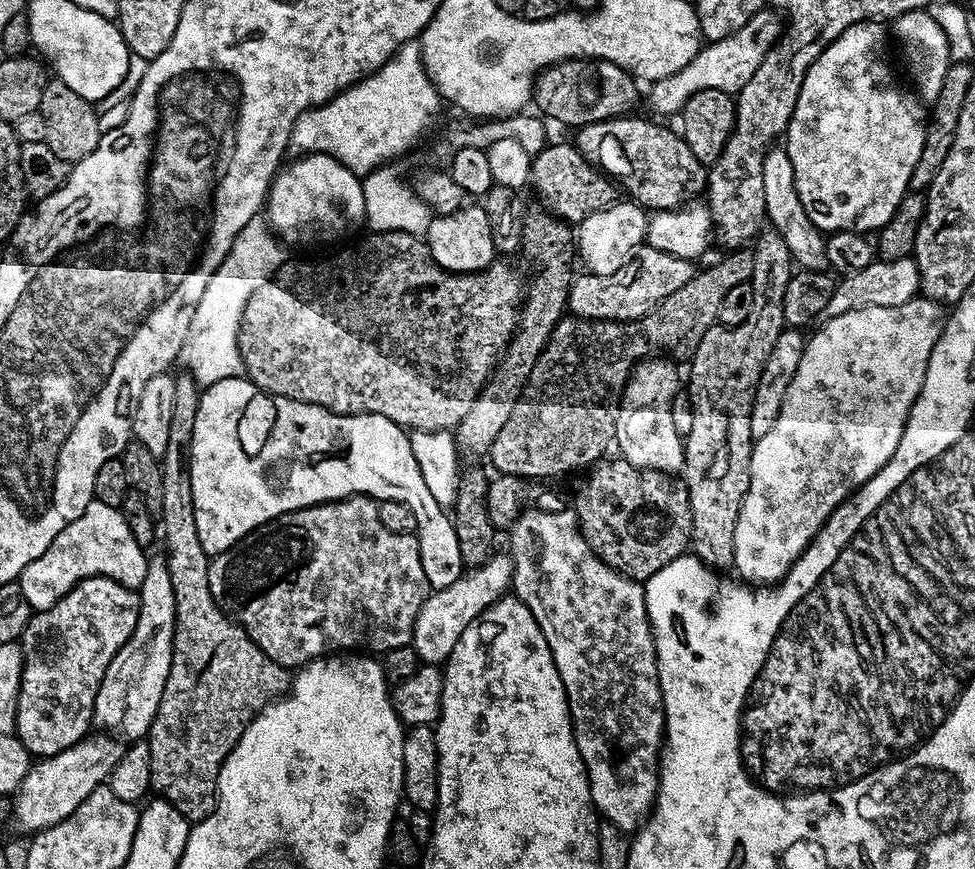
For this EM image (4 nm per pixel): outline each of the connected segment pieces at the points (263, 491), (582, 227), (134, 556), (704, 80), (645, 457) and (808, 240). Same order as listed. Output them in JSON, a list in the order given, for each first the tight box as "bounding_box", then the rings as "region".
[{"bounding_box":[190,376,466,589],"region":[[[231,376],[222,382],[214,382],[201,391],[198,414],[194,418],[194,438],[190,450],[190,490],[194,490],[194,526],[198,526],[198,542],[202,542],[202,550],[206,550],[209,558],[217,556],[219,552],[225,552],[230,546],[238,543],[247,532],[261,528],[267,520],[273,520],[287,512],[297,512],[299,508],[309,508],[315,504],[326,504],[330,500],[344,500],[347,496],[370,496],[377,502],[382,500],[402,502],[414,514],[422,554],[422,570],[426,573],[429,589],[454,586],[454,582],[458,582],[458,578],[466,571],[462,550],[458,550],[458,534],[452,525],[452,517],[441,504],[434,502],[434,494],[426,490],[422,470],[418,470],[418,462],[414,462],[414,450],[409,433],[399,424],[390,422],[390,418],[382,418],[382,414],[343,416],[322,406],[298,402],[285,396],[269,396],[268,393],[261,392],[251,380],[240,376]]]},{"bounding_box":[574,202,649,276],"region":[[[617,202],[598,210],[587,216],[575,229],[574,248],[578,253],[579,263],[581,260],[593,276],[605,276],[614,274],[614,270],[622,270],[625,262],[635,256],[645,243],[649,213],[635,202],[627,203]]]},{"bounding_box":[18,498,149,613],"region":[[[93,498],[86,506],[86,510],[82,510],[82,514],[78,514],[78,518],[74,518],[74,522],[65,526],[62,534],[58,534],[54,542],[50,542],[46,554],[34,558],[34,562],[30,562],[20,571],[18,583],[33,613],[45,612],[50,610],[50,606],[54,606],[54,602],[61,600],[75,584],[91,576],[105,576],[122,586],[139,590],[142,586],[142,578],[146,578],[149,562],[149,557],[144,554],[146,554],[145,549],[134,540],[121,509],[106,506],[106,502],[98,502]]]},{"bounding_box":[648,6,782,116],"region":[[[765,6],[755,12],[734,34],[721,40],[705,43],[700,53],[678,74],[670,74],[666,78],[655,81],[648,92],[648,104],[656,112],[668,116],[679,113],[684,103],[696,92],[702,90],[722,90],[729,94],[739,94],[746,82],[754,78],[754,70],[762,66],[762,58],[775,46],[782,35],[782,16],[779,11]]]},{"bounding_box":[614,358,684,474],"region":[[[668,358],[641,360],[633,368],[616,409],[614,444],[620,447],[619,455],[635,468],[661,474],[676,474],[684,467],[684,442],[678,430],[674,430],[672,413],[672,399],[681,387],[682,376],[671,362]]]},{"bounding_box":[762,146,828,271],"region":[[[773,146],[769,148],[762,162],[762,186],[765,187],[766,195],[765,217],[771,227],[783,234],[793,261],[805,271],[825,271],[828,268],[824,244],[826,238],[820,229],[810,221],[801,199],[798,198],[794,170],[788,157],[787,147]]]}]

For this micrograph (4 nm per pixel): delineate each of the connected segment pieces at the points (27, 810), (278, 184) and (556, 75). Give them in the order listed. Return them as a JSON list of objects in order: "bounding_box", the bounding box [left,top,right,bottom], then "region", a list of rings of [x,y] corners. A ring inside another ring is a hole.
[{"bounding_box":[14,735,122,834],"region":[[[89,735],[58,754],[43,757],[29,769],[14,796],[14,820],[20,823],[22,831],[35,834],[70,818],[70,814],[82,806],[84,799],[107,781],[120,761],[122,748],[107,740],[112,739],[107,735],[96,735],[100,736]]]},{"bounding_box":[266,153,365,245],"region":[[[324,153],[304,154],[296,159],[300,160],[277,172],[266,201],[267,223],[285,245],[332,244],[365,223],[361,177]]]},{"bounding_box":[532,60,638,128],"region":[[[564,60],[537,73],[532,100],[547,119],[581,128],[631,113],[638,98],[637,87],[635,77],[605,60]]]}]

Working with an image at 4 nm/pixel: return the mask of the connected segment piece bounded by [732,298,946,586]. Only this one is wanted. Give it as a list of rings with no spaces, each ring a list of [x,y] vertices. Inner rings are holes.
[[[917,298],[902,306],[866,306],[862,310],[850,310],[846,314],[838,314],[838,318],[824,320],[815,329],[817,332],[807,337],[802,362],[798,362],[798,370],[794,370],[794,382],[790,382],[786,390],[786,398],[782,402],[778,422],[774,422],[774,426],[770,426],[770,431],[758,437],[752,445],[750,486],[746,490],[746,498],[738,514],[738,526],[734,530],[734,558],[732,559],[735,571],[740,571],[745,576],[741,576],[745,581],[756,586],[775,585],[788,572],[793,562],[804,553],[805,548],[815,540],[820,527],[828,521],[832,511],[843,500],[848,499],[856,489],[861,488],[866,481],[874,478],[874,474],[878,474],[878,470],[882,470],[886,462],[890,462],[902,438],[902,430],[904,423],[908,421],[912,403],[916,401],[922,390],[922,382],[926,378],[926,366],[930,362],[932,348],[940,337],[940,331],[944,329],[945,319],[945,309],[936,301]]]

